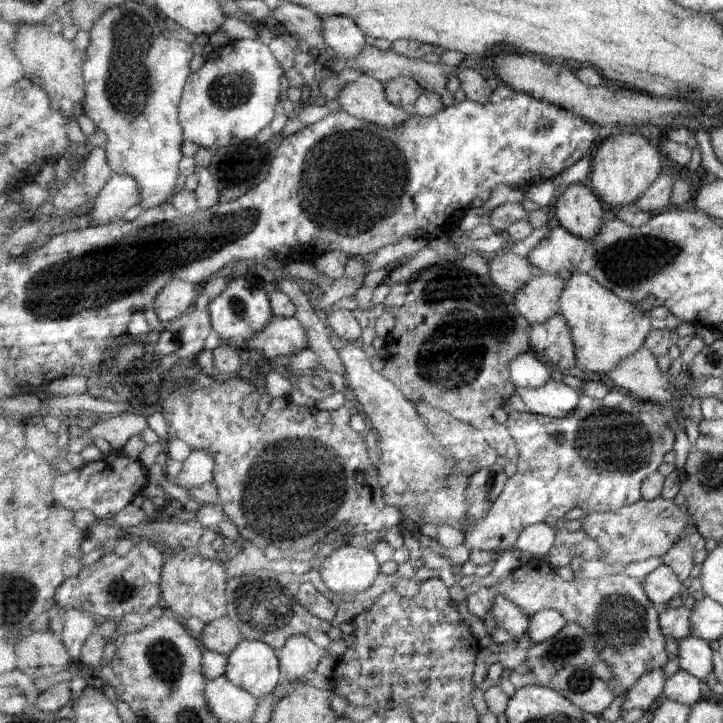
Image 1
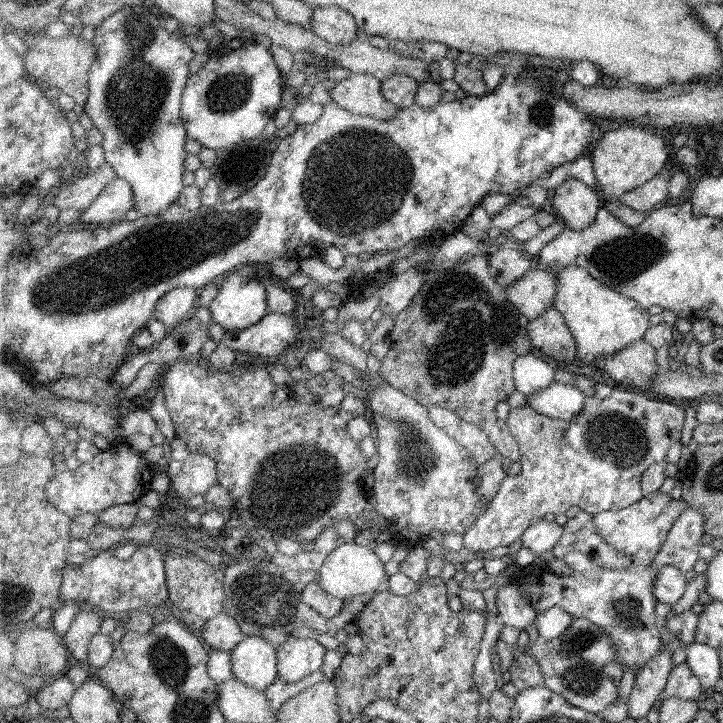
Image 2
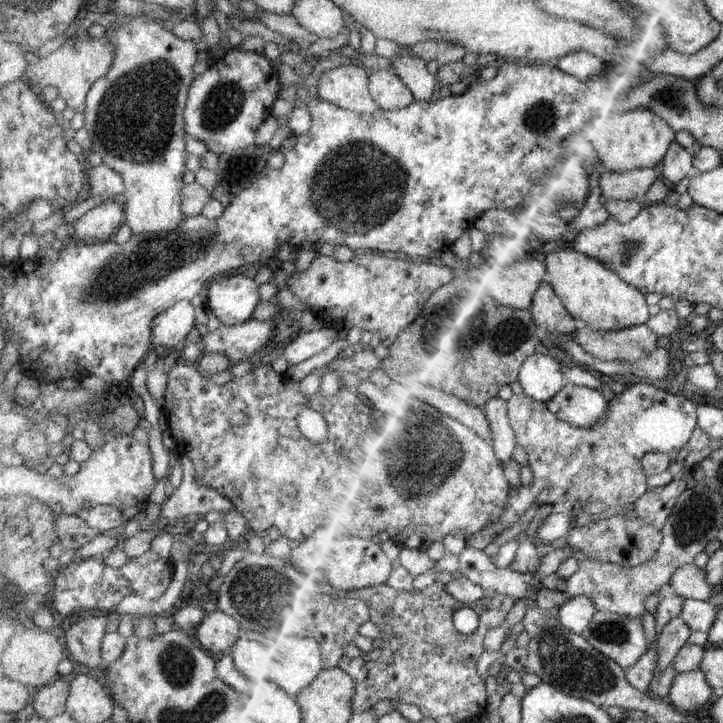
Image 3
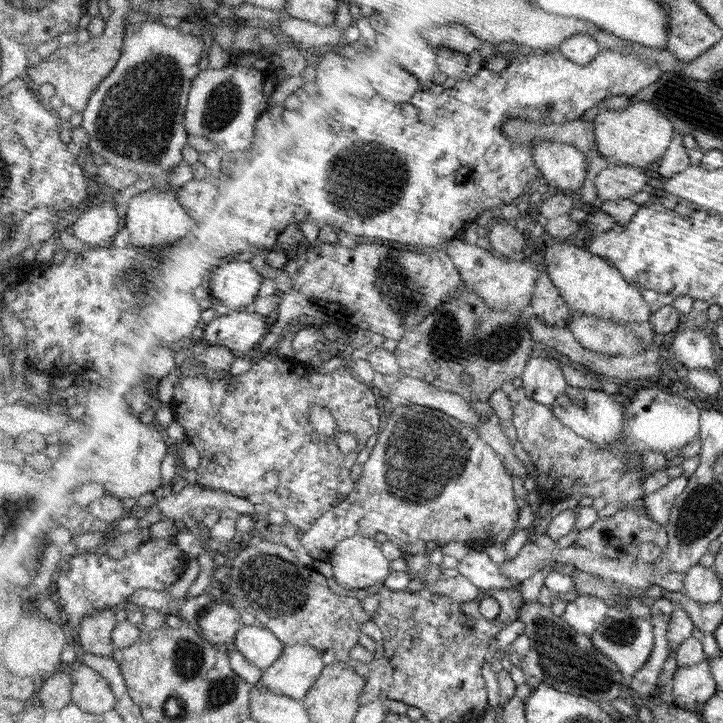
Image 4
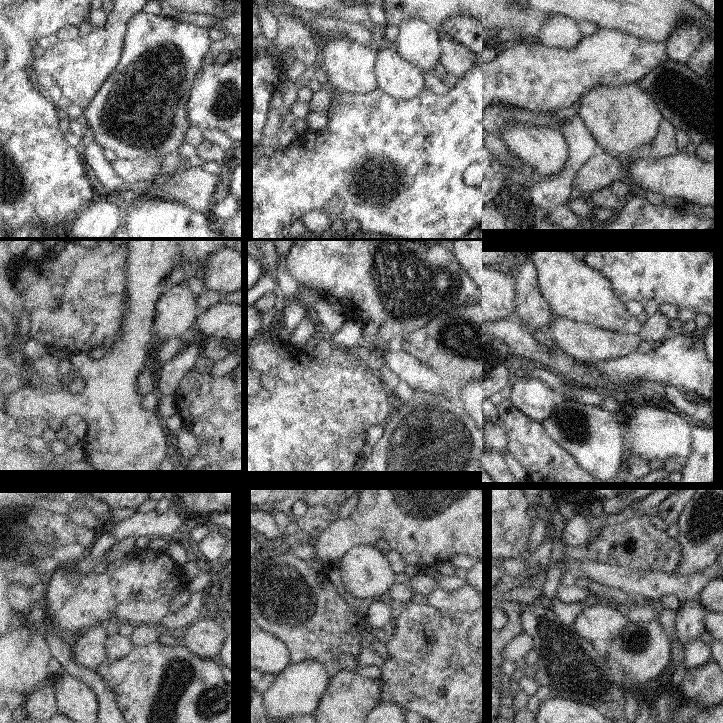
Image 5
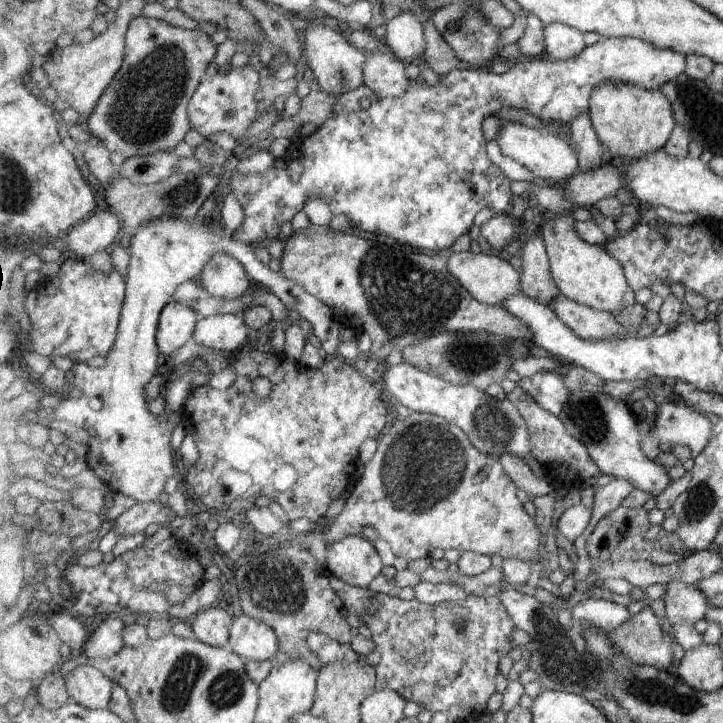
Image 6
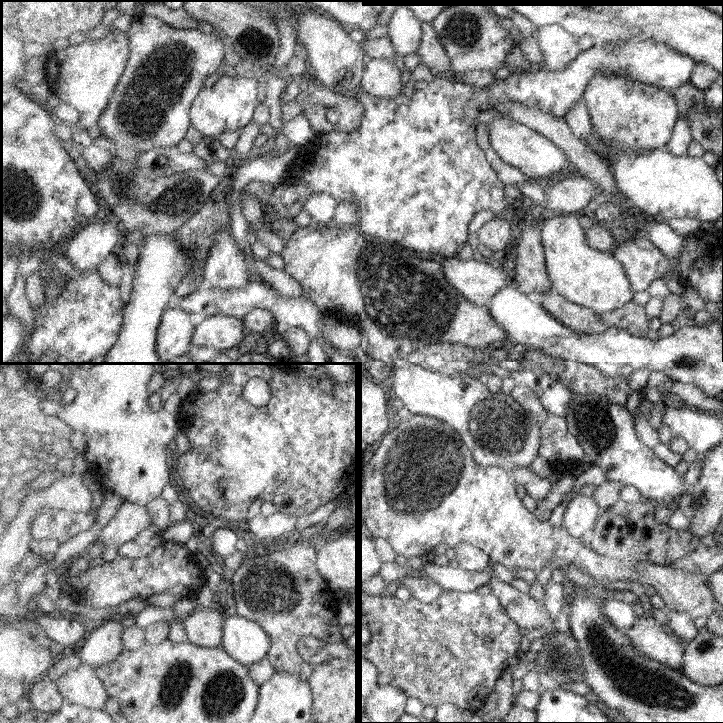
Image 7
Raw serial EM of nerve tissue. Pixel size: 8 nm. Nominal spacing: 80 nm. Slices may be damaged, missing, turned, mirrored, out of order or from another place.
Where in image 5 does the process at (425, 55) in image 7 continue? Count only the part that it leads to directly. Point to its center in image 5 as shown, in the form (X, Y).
(456, 59)

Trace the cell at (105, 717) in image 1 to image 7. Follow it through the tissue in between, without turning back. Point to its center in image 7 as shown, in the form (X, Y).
(81, 686)

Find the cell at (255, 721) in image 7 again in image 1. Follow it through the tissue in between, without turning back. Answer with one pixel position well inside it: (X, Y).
(300, 657)

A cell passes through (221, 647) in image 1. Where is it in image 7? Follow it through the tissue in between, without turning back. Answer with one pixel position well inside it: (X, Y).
(205, 628)

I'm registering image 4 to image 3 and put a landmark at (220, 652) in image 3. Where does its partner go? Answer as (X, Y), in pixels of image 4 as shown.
(226, 644)

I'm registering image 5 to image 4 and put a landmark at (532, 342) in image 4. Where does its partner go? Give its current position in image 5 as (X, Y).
(519, 355)

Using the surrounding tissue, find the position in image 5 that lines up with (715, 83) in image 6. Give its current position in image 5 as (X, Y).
(706, 71)

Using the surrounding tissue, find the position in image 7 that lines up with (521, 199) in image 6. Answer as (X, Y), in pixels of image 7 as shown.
(519, 204)

